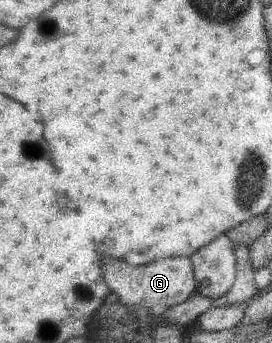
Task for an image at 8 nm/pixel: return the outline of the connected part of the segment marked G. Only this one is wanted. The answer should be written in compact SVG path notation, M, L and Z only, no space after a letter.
M172 257L144 266L129 267L117 259L103 259L103 277L111 292L117 294L123 305L141 304L151 312L168 310L187 301L197 292L191 258Z

